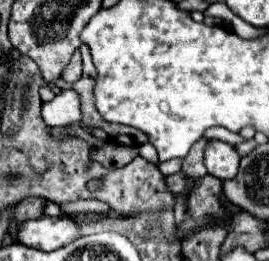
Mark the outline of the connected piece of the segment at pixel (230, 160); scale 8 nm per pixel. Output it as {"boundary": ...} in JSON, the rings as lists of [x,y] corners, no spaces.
{"boundary":[[[211,140],[205,148],[205,168],[211,176],[219,180],[231,180],[239,170],[239,154],[237,150],[221,140]]]}

